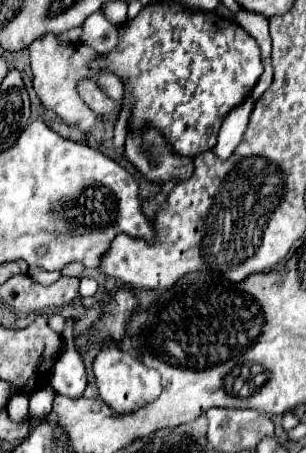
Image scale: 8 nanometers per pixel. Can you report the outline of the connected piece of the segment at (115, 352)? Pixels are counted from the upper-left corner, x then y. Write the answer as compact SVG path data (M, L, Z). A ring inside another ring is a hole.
M105 344L99 356L93 362L95 382L99 390L99 398L117 414L131 414L143 408L145 404L153 402L161 394L161 376L147 368L143 362L135 360L115 344Z

